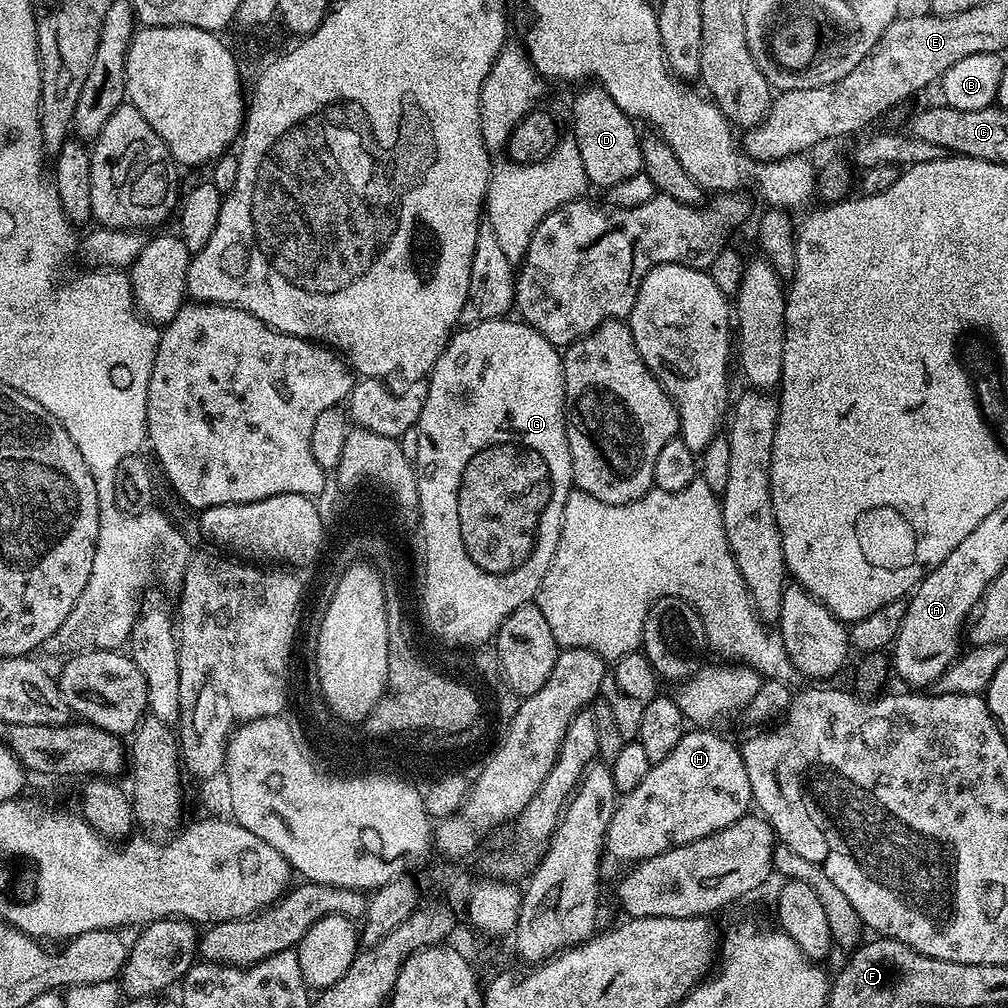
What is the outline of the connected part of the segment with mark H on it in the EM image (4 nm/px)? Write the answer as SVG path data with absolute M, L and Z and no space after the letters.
M716 730L685 731L678 746L674 746L666 758L655 761L646 778L642 778L632 792L623 793L614 810L614 818L610 818L607 855L631 862L649 860L669 852L671 848L698 842L698 838L706 838L738 822L738 818L749 815L753 804L750 774L746 774L746 762L742 762L739 747L735 743L732 745L726 737L719 736Z

